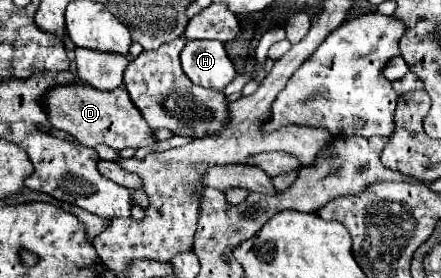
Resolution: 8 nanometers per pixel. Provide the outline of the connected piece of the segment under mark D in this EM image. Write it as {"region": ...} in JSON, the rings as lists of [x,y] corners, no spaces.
{"region":[[[82,83],[62,85],[62,87],[54,87],[44,97],[44,105],[48,109],[50,123],[60,131],[72,135],[84,147],[94,147],[104,143],[116,151],[122,151],[126,147],[140,149],[140,147],[156,145],[154,131],[148,127],[138,107],[134,107],[128,91],[122,87],[114,91],[98,91]]]}

